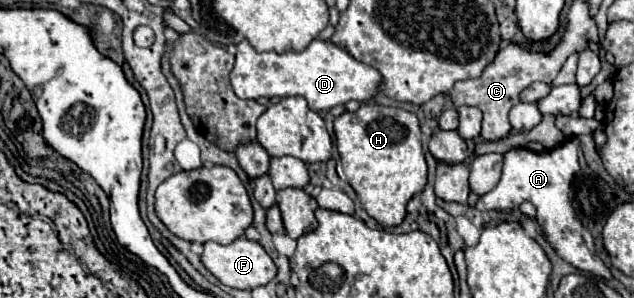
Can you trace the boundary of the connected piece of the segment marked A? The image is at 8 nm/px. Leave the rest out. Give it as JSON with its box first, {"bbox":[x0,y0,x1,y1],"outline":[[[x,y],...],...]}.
{"bbox":[476,136,612,280],"outline":[[[576,136],[566,138],[560,146],[546,150],[546,152],[532,152],[526,148],[512,148],[504,154],[504,166],[502,166],[502,178],[498,186],[484,194],[476,208],[478,210],[510,210],[518,208],[522,202],[530,202],[536,206],[536,222],[542,226],[544,238],[552,244],[556,254],[572,264],[578,270],[592,272],[596,276],[602,276],[606,280],[612,278],[610,270],[604,266],[604,262],[596,256],[596,252],[590,248],[590,232],[582,226],[578,220],[578,214],[570,202],[570,182],[574,174],[580,170],[578,164],[578,150],[580,140]]]}

